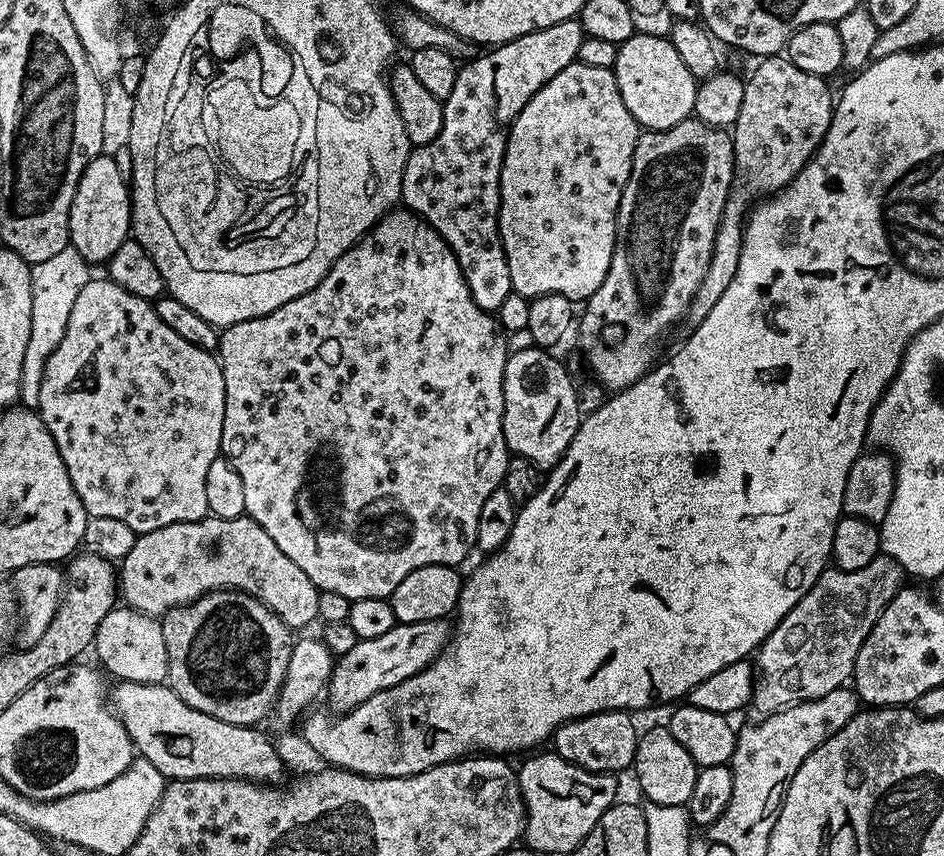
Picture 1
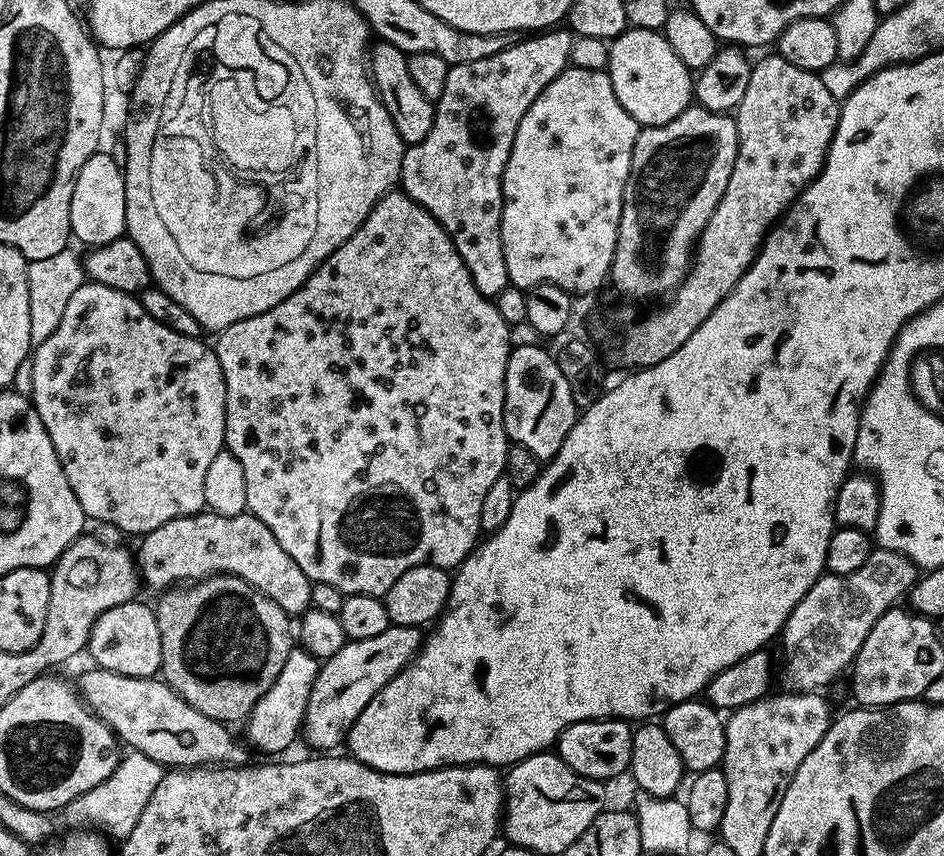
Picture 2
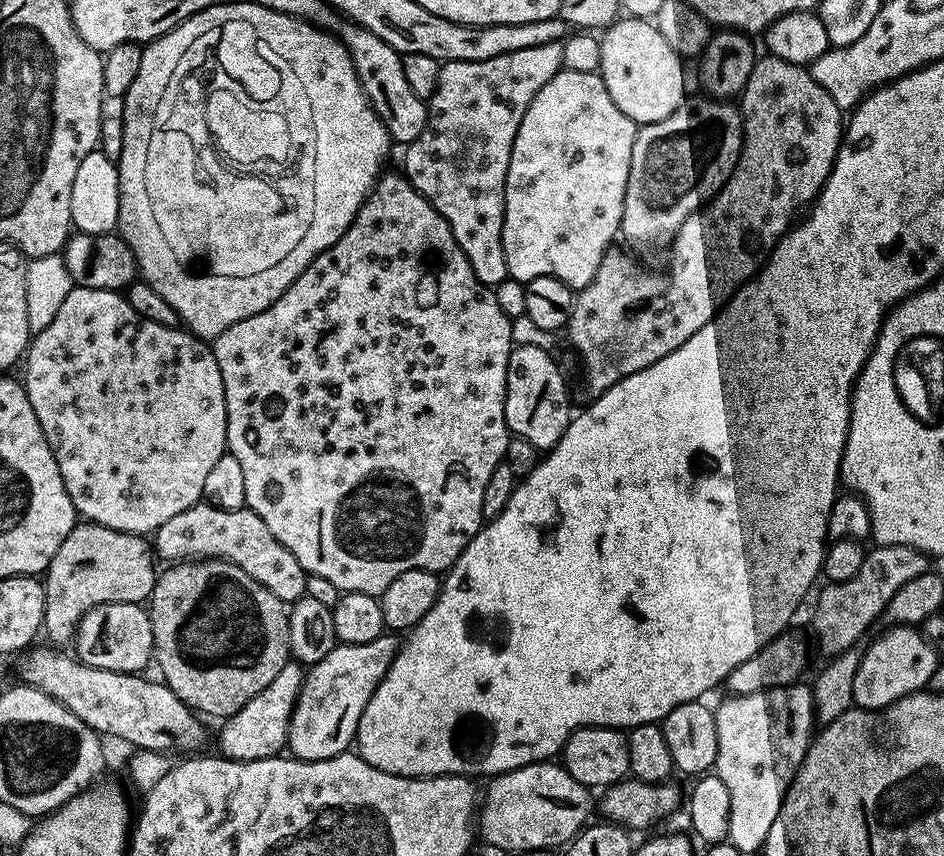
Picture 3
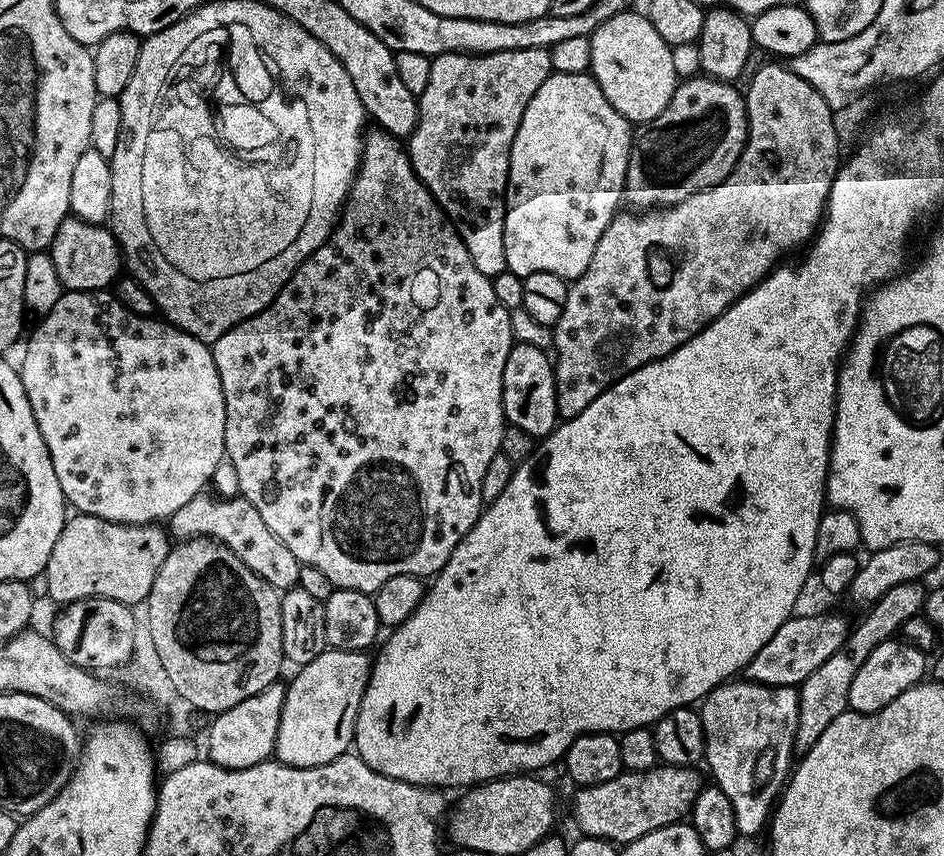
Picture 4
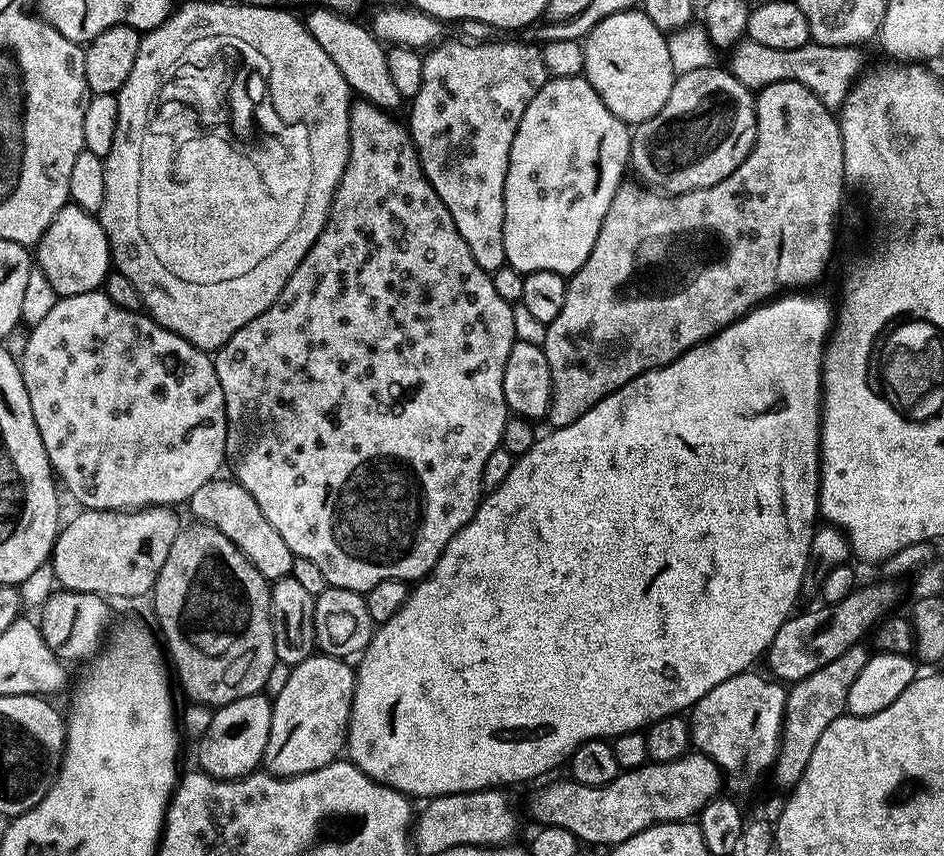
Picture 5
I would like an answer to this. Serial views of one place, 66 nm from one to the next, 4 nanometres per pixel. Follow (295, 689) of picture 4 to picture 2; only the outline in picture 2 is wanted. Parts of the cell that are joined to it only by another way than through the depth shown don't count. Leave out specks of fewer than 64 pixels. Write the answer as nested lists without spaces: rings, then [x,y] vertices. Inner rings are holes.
[[[392,624],[374,638],[348,640],[329,660],[320,665],[314,690],[310,690],[310,702],[306,706],[303,739],[308,739],[316,750],[336,750],[345,743],[348,731],[354,726],[358,714],[366,710],[370,698],[386,686],[403,670],[412,657],[420,651],[422,632],[419,628]]]

